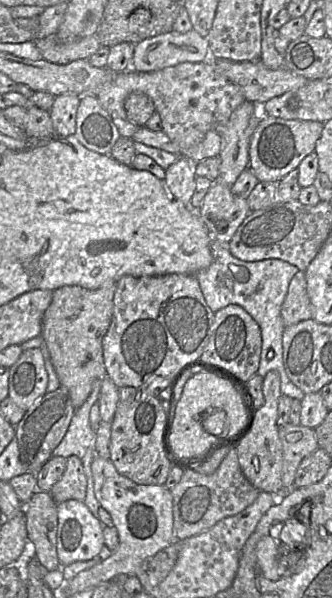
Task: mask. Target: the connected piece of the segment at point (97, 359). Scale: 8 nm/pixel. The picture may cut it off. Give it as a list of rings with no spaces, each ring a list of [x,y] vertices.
[[[107,283],[94,290],[62,286],[53,291],[51,303],[44,312],[41,338],[60,385],[68,390],[75,409],[88,398],[94,381],[107,377],[102,340],[112,320],[115,291],[116,283]]]

